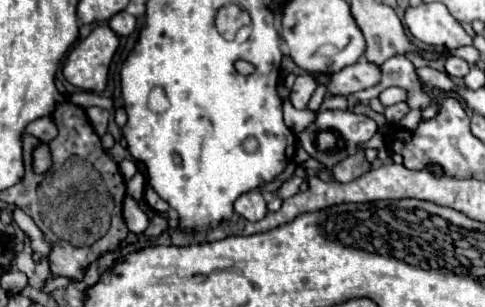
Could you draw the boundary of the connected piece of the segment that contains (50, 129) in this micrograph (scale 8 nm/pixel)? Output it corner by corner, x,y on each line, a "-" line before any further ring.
40,117
36,121
32,121
26,131
34,137
38,137
40,141
52,141
56,137
56,123
52,123
52,117

